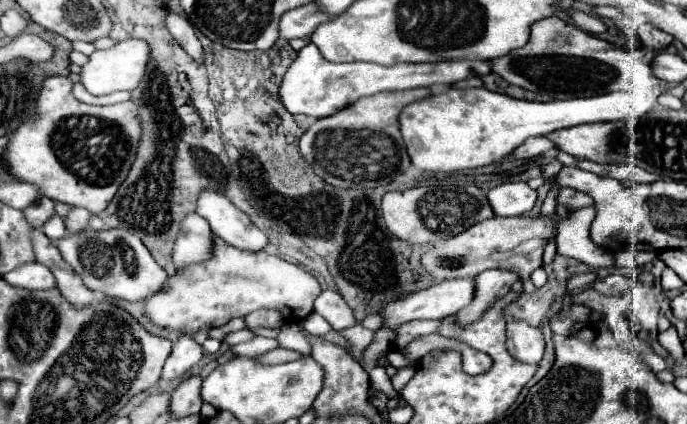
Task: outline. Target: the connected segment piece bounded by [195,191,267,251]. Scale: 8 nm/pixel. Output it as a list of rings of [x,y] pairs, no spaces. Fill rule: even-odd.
[[[201,191],[195,211],[203,219],[207,219],[211,231],[225,243],[251,251],[265,249],[265,233],[259,231],[251,223],[251,219],[243,211],[239,211],[225,195],[217,191]]]

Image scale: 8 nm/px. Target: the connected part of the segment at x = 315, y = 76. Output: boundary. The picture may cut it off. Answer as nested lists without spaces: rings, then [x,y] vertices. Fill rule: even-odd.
[[[309,43],[305,45],[291,67],[285,71],[279,97],[289,113],[309,115],[313,119],[329,117],[339,109],[351,105],[359,97],[375,95],[381,91],[401,91],[413,87],[431,87],[431,85],[453,85],[463,79],[483,77],[491,73],[489,61],[441,61],[441,63],[395,63],[395,65],[377,65],[367,61],[353,63],[331,63],[321,57],[319,49]]]

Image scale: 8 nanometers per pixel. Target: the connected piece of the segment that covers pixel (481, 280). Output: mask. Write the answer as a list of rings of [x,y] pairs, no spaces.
[[[489,269],[489,271],[479,273],[475,277],[475,299],[469,307],[457,313],[457,319],[461,323],[475,321],[491,303],[503,297],[517,279],[519,275],[511,273],[509,269]]]

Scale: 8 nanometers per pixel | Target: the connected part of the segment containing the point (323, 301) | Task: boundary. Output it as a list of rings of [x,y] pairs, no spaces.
[[[325,289],[315,299],[315,313],[319,313],[321,317],[325,317],[335,331],[343,331],[343,329],[347,329],[351,325],[357,325],[353,313],[349,309],[349,305],[333,289]]]

